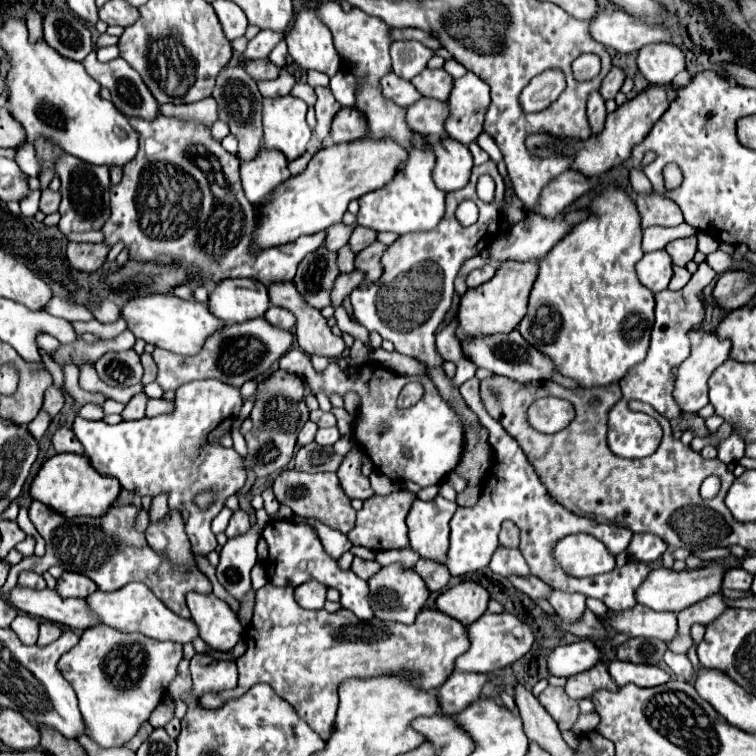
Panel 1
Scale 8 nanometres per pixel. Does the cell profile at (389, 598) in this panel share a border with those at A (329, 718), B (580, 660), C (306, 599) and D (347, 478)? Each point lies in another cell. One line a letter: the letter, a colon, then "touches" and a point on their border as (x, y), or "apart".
A: touches (398, 621)
B: apart
C: apart
D: apart

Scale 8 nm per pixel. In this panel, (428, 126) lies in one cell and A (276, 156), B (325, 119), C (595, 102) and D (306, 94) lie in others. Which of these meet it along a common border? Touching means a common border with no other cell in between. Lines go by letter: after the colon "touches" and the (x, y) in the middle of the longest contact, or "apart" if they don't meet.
A: apart
B: apart
C: apart
D: apart

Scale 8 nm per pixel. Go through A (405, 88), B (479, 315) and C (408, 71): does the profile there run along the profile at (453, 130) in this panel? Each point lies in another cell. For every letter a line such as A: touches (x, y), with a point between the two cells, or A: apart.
A: apart
B: apart
C: apart

